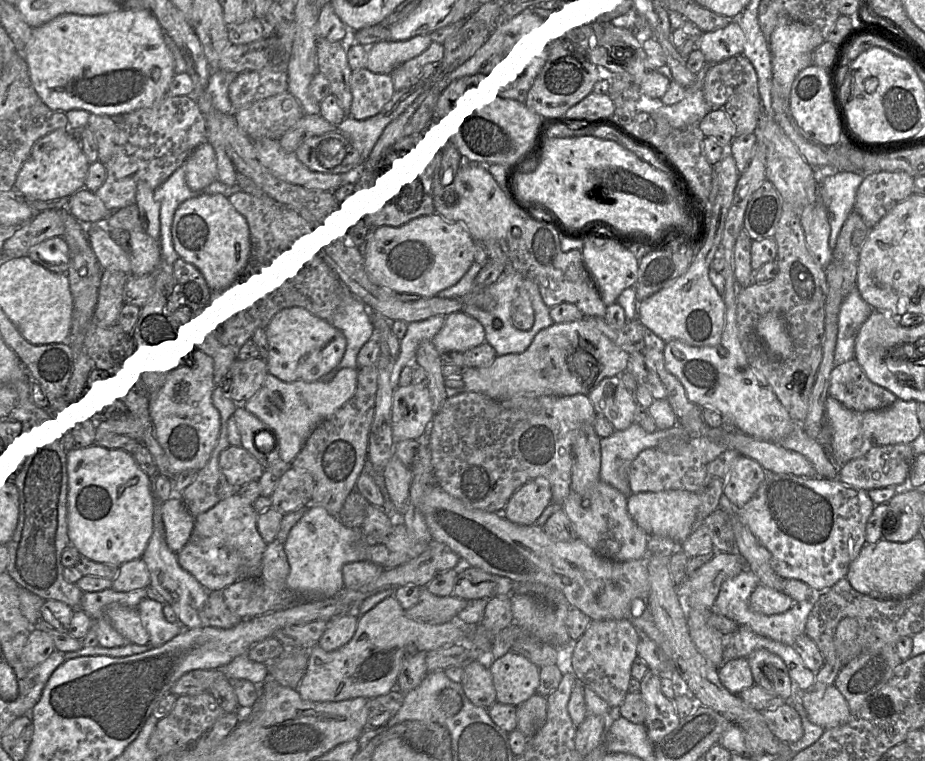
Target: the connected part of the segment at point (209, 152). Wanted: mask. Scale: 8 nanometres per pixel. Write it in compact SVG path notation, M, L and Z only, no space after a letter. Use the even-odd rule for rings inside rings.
M209 142L200 144L182 166L186 183L193 191L202 191L218 180L217 158Z

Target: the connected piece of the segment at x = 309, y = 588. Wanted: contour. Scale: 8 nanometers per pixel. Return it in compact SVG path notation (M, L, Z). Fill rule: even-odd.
M310 505L301 519L291 528L284 543L289 563L286 587L306 597L334 597L344 588L342 567L346 563L366 561L365 535L361 529L344 527L319 505Z

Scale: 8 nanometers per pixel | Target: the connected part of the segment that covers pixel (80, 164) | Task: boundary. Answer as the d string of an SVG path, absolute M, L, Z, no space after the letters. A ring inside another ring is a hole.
M69 128L53 131L33 145L21 166L14 190L25 200L55 200L72 196L85 186L90 163L80 149L80 145Z

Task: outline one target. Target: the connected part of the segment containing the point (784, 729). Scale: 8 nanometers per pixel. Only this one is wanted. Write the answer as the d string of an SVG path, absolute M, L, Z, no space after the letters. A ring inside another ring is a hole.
M792 703L761 711L770 731L781 741L792 744L803 736L801 717Z

